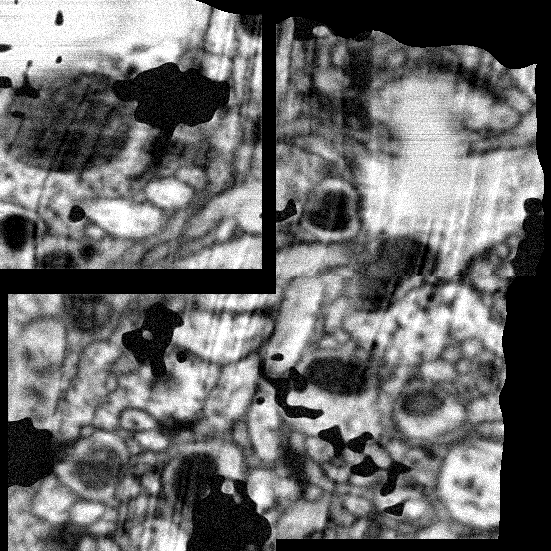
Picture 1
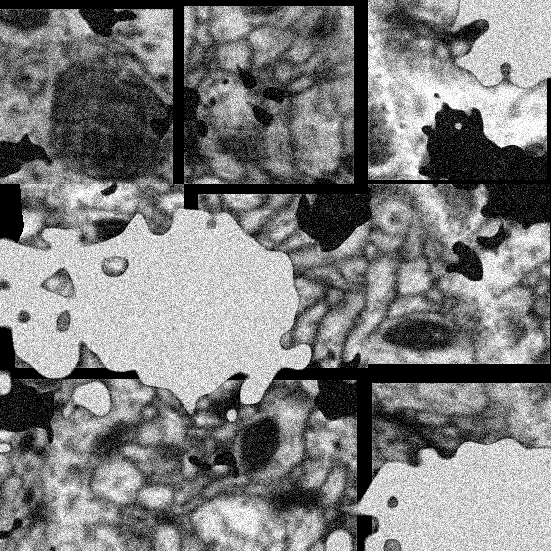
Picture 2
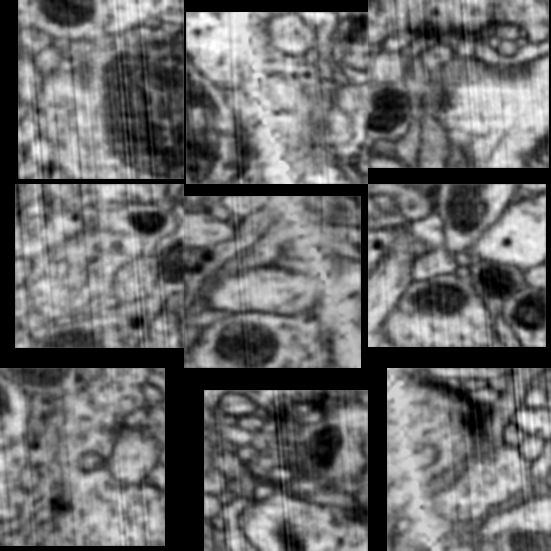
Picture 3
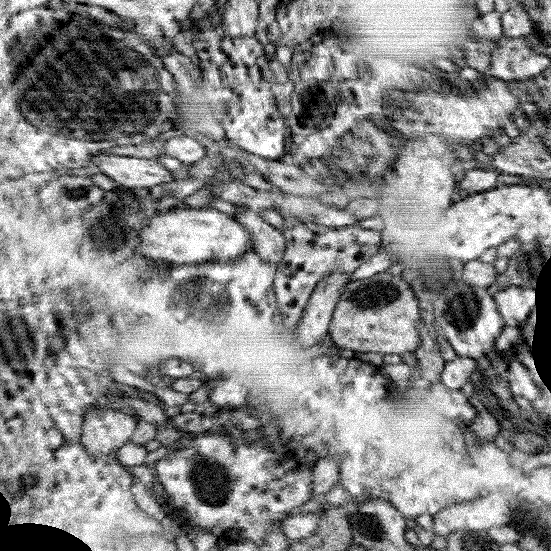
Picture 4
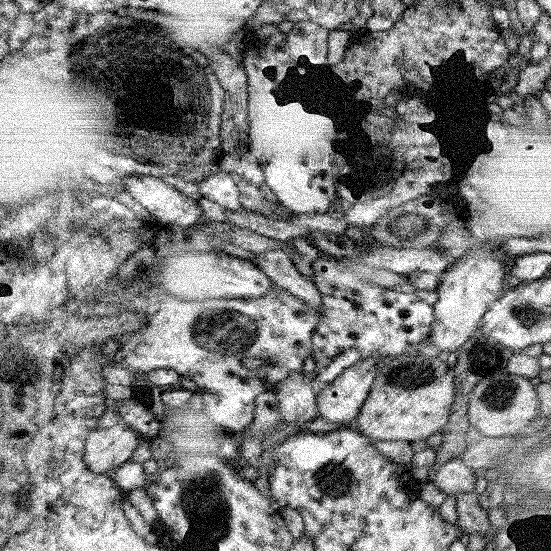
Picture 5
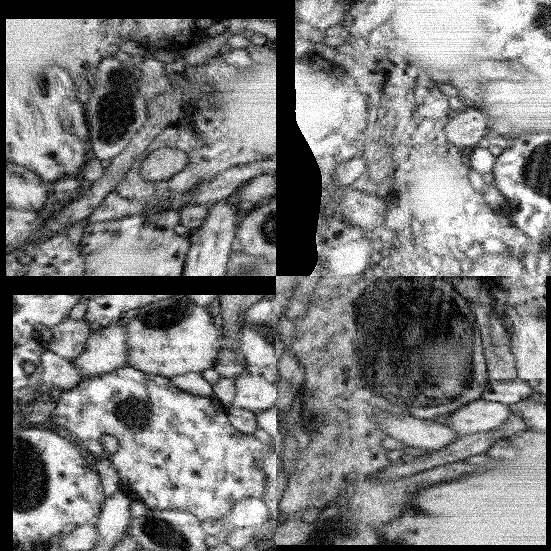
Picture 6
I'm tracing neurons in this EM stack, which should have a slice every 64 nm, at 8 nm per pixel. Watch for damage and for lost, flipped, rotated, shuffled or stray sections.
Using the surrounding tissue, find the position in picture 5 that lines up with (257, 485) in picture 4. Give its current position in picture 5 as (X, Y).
(249, 533)

